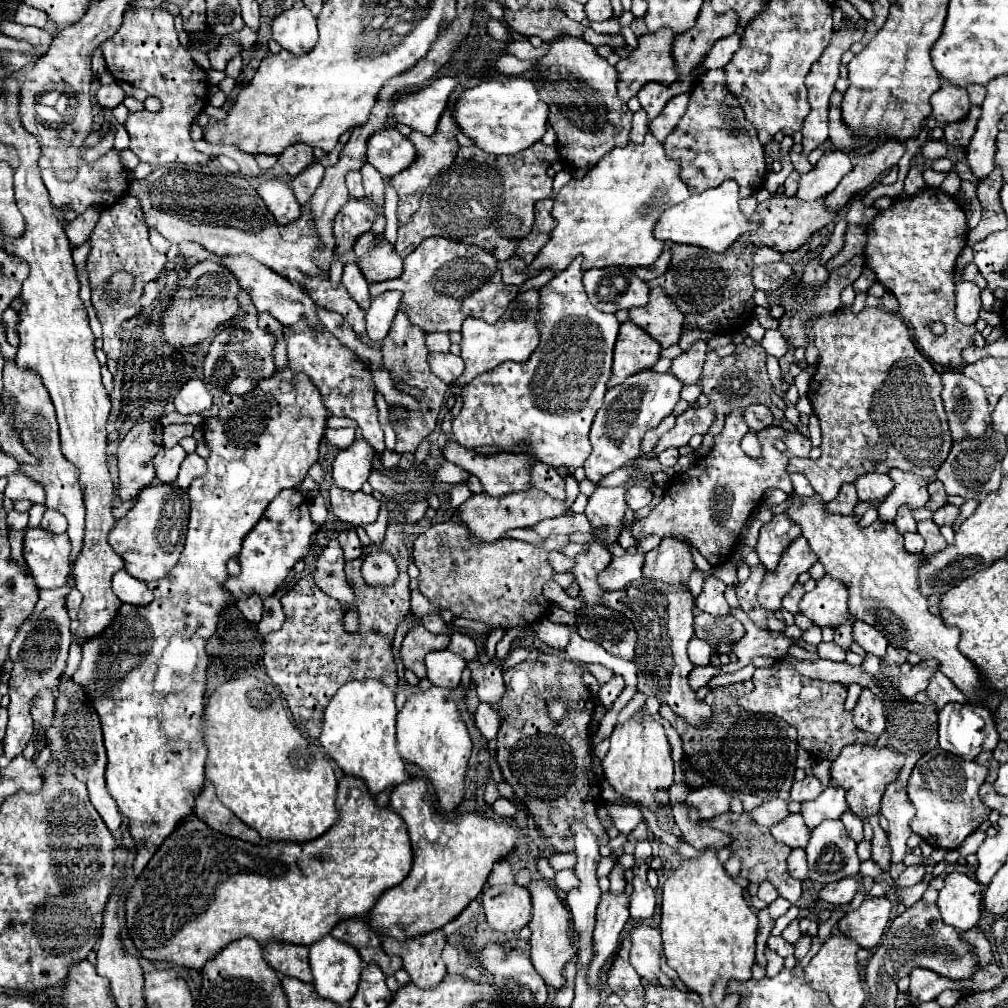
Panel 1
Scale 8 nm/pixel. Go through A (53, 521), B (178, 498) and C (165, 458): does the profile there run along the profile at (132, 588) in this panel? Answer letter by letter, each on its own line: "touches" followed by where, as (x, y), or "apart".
A: apart
B: touches (133, 576)
C: apart

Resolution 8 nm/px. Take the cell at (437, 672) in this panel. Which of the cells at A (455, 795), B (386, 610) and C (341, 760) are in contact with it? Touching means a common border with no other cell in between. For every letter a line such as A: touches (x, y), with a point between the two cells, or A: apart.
A: touches (442, 687)
B: apart
C: apart

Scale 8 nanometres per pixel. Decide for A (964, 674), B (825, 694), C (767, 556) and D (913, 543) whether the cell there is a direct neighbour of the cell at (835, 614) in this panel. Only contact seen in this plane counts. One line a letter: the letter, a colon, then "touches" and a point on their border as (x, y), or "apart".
A: touches (845, 588)
B: apart
C: apart
D: apart

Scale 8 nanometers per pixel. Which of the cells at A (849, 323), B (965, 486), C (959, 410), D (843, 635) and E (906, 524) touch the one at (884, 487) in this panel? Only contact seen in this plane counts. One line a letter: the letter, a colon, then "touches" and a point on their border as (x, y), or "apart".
A: touches (869, 472)
B: apart
C: apart
D: apart
E: apart

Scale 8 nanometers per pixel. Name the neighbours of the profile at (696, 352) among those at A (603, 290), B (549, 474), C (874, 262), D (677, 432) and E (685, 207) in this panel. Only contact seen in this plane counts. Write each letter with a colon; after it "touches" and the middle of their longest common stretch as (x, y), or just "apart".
A: apart
B: apart
C: apart
D: apart
E: apart

